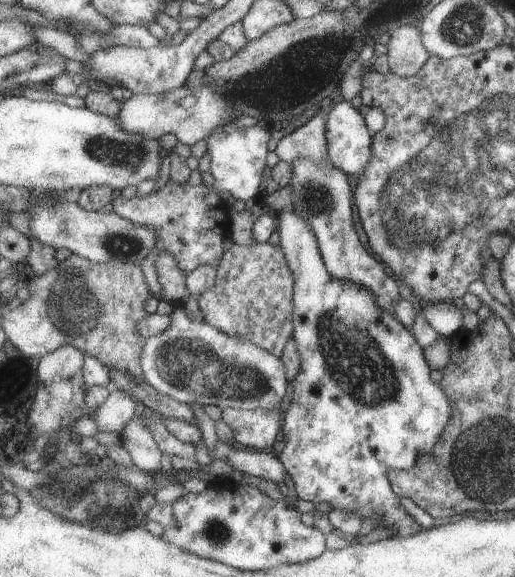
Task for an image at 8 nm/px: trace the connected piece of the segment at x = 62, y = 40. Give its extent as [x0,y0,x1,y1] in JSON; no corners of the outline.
[35,26,91,63]

